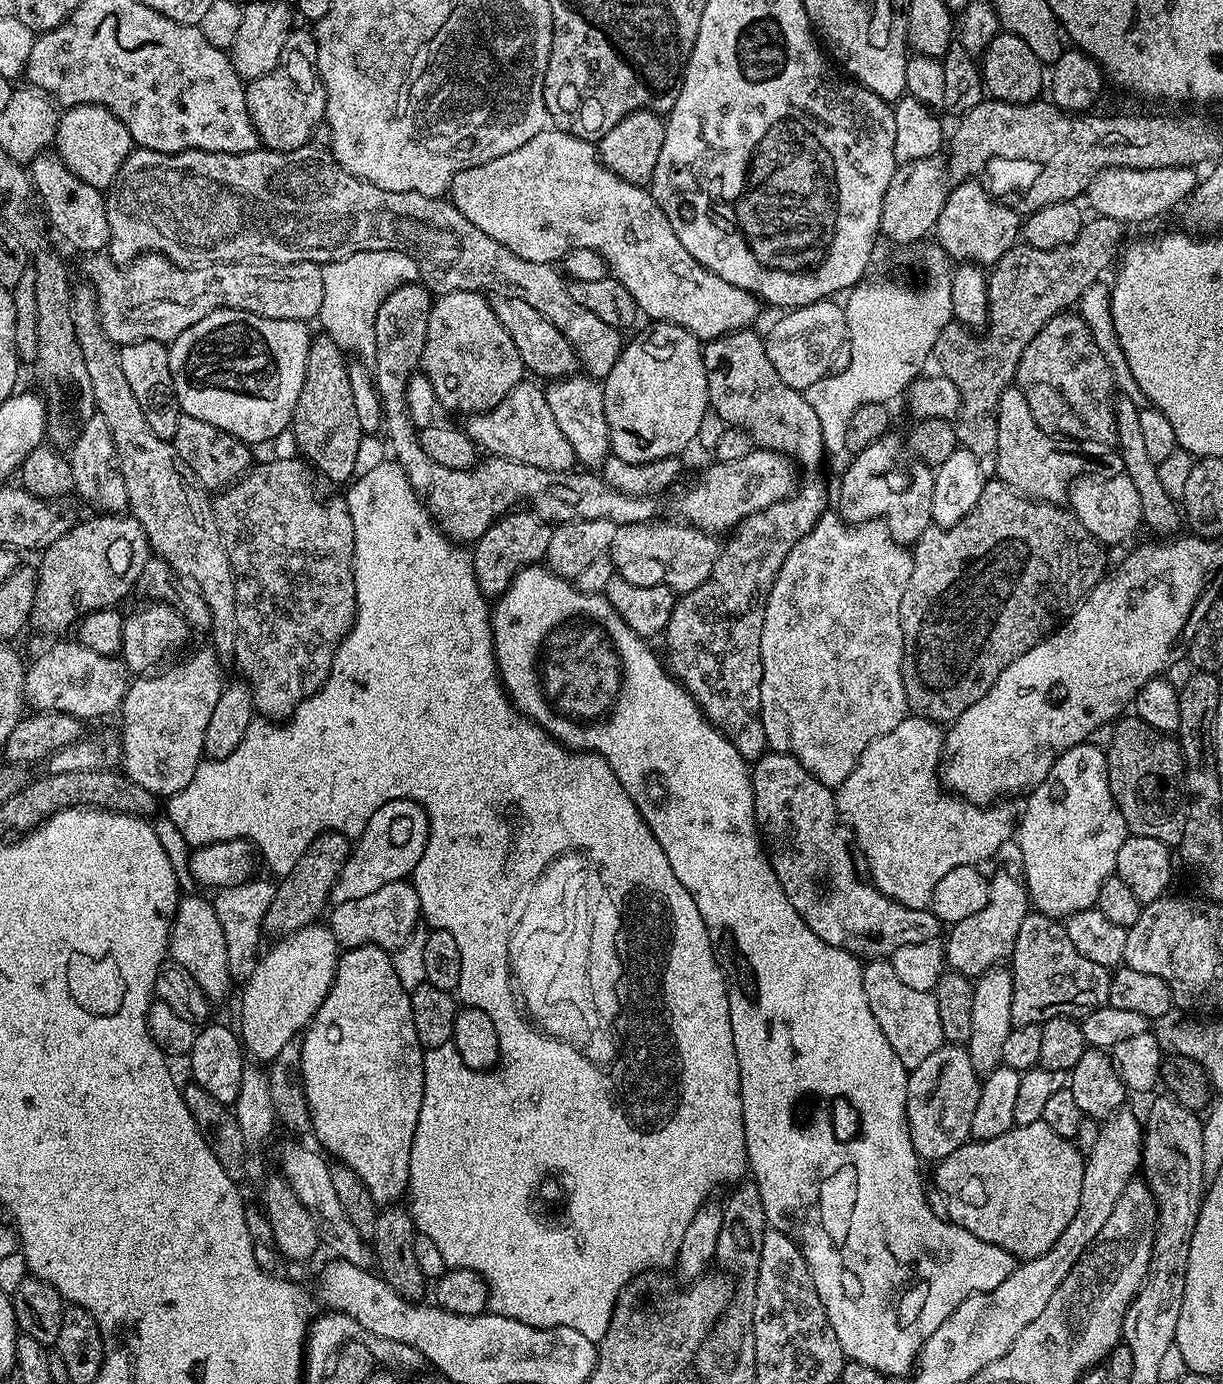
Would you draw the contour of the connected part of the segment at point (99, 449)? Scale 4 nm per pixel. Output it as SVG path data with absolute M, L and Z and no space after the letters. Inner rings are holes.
M97 414L88 419L86 426L80 428L78 438L72 443L67 458L74 474L75 495L78 494L86 503L93 504L95 511L100 514L120 514L127 509L126 482L122 478L114 446L114 434L110 434L106 418Z

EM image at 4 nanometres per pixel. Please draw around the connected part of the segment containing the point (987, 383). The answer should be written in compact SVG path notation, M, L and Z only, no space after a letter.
M1093 215L1085 219L1082 230L1074 242L1066 246L1058 246L1054 250L1038 250L1030 245L1020 242L998 262L991 265L988 277L988 322L986 327L977 334L973 329L966 328L962 324L950 323L938 334L938 342L934 342L934 364L954 386L958 386L960 395L960 414L956 417L956 443L959 447L970 450L974 458L978 458L981 466L992 466L996 462L996 451L998 450L998 422L996 411L998 410L998 398L1007 388L1013 387L1018 370L1018 362L1022 358L1022 350L1030 346L1030 338L1042 330L1044 323L1059 312L1071 309L1079 301L1086 286L1097 283L1100 276L1108 268L1108 263L1117 257L1118 249L1121 247L1120 239L1126 232L1125 225L1114 218Z

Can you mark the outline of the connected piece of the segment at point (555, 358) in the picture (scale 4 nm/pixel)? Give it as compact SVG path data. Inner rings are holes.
M511 294L493 295L490 303L494 314L498 314L498 322L506 326L506 334L510 334L514 346L518 346L518 354L525 369L533 377L548 376L547 379L553 381L573 375L577 371L576 352L570 346L570 342L566 342L562 330L558 330L554 322L546 322L546 318L542 318L542 314L534 310L534 306L529 306L527 302L522 302L522 298Z

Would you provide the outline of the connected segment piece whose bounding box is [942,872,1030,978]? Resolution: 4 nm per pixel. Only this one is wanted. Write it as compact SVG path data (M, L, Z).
M1000 872L996 877L993 875L988 882L986 906L982 906L978 914L962 918L962 922L947 929L942 944L947 967L953 972L975 978L1007 961L1014 950L1014 938L1018 938L1018 926L1022 926L1022 918L1026 918L1029 911L1028 890L1023 879L1012 872Z

